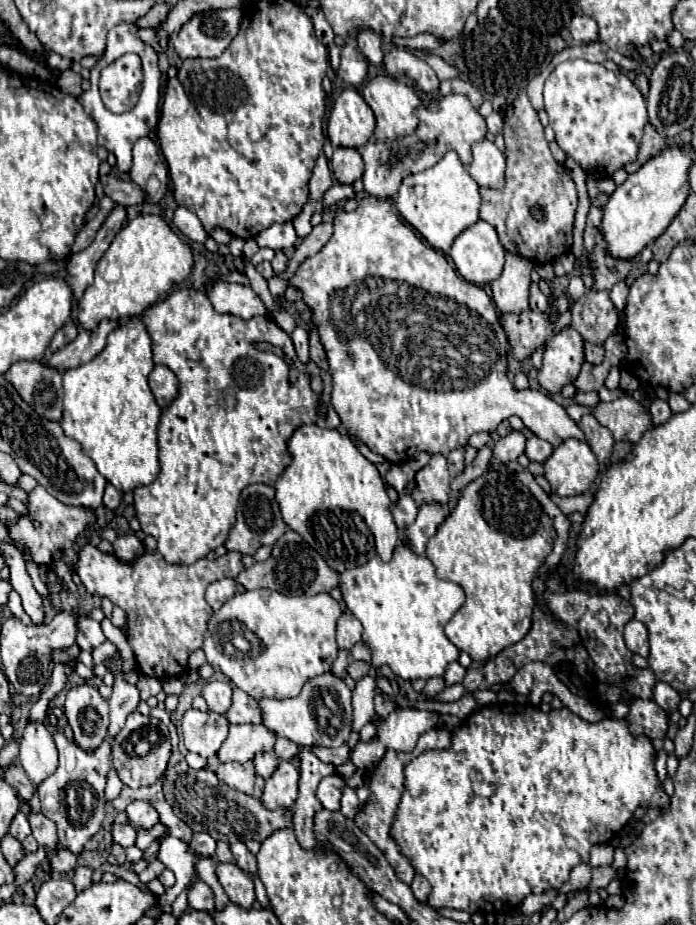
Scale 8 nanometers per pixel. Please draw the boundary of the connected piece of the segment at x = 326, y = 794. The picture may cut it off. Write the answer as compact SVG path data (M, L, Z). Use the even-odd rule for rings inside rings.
M328 775L318 783L316 797L322 803L324 809L338 811L340 809L340 793L342 793L344 781L338 775Z

